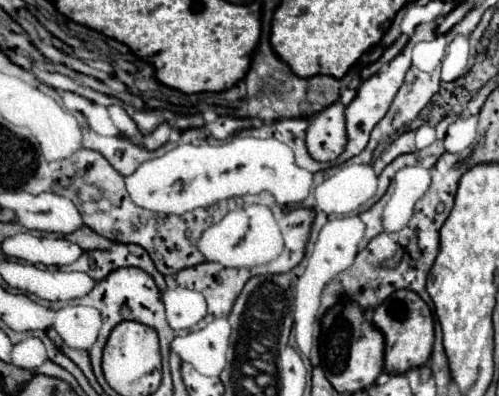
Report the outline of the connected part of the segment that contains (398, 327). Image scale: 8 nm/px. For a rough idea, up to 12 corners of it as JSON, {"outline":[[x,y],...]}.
{"outline":[[413,291],[373,313],[385,335],[385,371],[427,363],[433,315]]}

